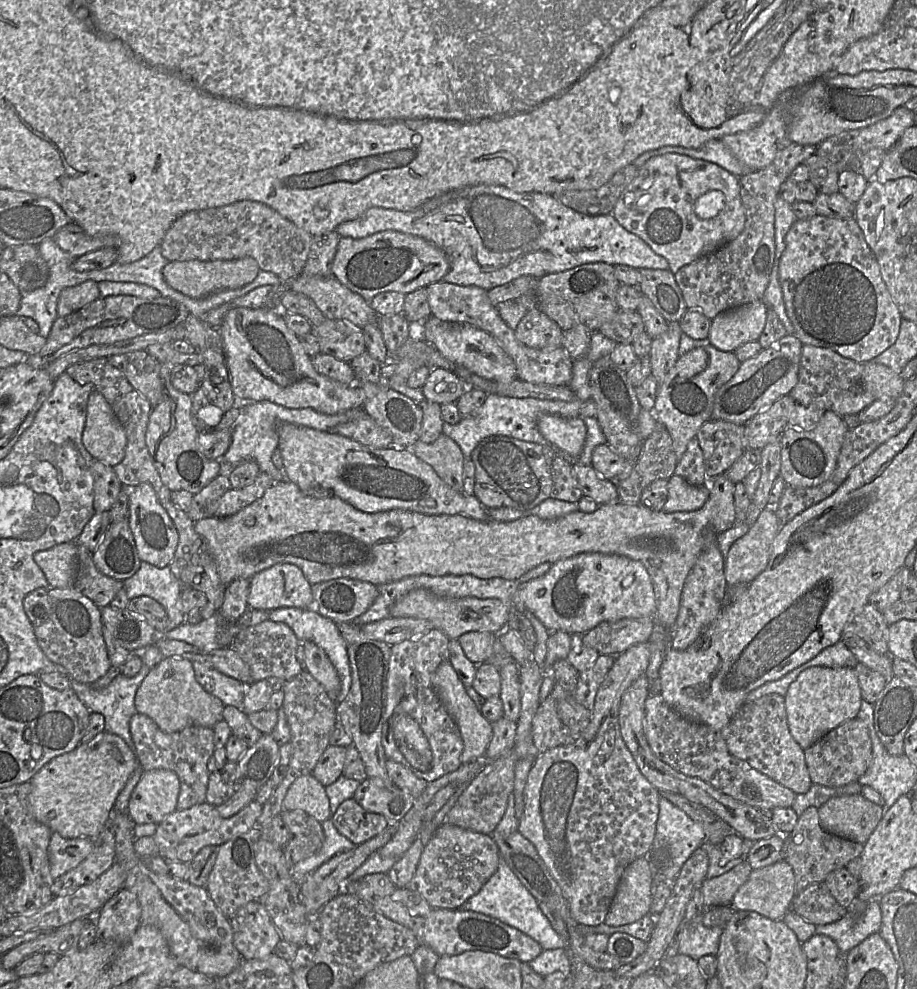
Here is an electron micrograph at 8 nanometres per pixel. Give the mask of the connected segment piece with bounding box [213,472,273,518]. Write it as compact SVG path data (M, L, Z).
M260 472L252 483L240 489L229 489L215 502L214 517L227 517L262 497L273 483L272 478Z

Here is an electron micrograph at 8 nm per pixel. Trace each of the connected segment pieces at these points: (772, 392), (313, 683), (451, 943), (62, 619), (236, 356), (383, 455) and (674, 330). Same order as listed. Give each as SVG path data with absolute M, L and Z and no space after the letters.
M787 334L758 355L742 362L734 376L715 393L711 419L745 425L779 398L790 394L798 382L803 344Z
M303 669L286 681L282 690L284 692L282 708L291 731L292 756L285 777L263 806L262 813L257 819L258 827L282 813L283 800L288 788L298 777L313 771L320 756L329 746L329 738L337 722L337 702L329 697L324 687L307 670Z
M433 908L428 915L413 916L412 928L410 929L420 945L431 948L439 956L481 950L529 963L543 951L537 941L520 930L496 918L464 909Z
M74 586L49 588L48 595L51 605L49 619L34 627L39 647L50 661L63 666L73 680L94 684L112 666L102 634L101 608Z
M237 307L225 314L217 329L222 340L222 351L234 397L242 403L270 401L290 409L311 408L329 415L362 408L366 399L363 387L357 383L341 384L317 372L298 337L288 328L284 315L281 309L266 307Z
M280 423L277 427L278 449L283 459L283 471L288 481L296 484L307 495L309 486L316 487L319 497L338 497L364 512L375 513L394 509L418 512L426 515L464 515L485 521L489 519L488 509L475 495L457 492L447 485L424 461L416 457L410 449L378 449L363 445L353 439L332 431L320 431L291 423Z
M670 322L664 333L652 339L651 374L655 377L658 385L664 381L679 357L678 348L682 333L679 322Z

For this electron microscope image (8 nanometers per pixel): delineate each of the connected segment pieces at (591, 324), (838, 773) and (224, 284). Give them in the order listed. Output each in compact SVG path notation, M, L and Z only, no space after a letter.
M596 262L543 276L535 282L534 295L538 309L563 332L579 324L586 326L591 332L599 332L602 325L611 321L620 311L616 301L619 286L614 267Z
M858 718L846 721L804 749L805 763L812 783L828 787L858 782L872 762L872 741L867 726Z
M244 257L233 260L187 260L169 262L162 270L165 282L173 289L191 298L200 299L220 290L238 289L251 283L259 266L254 258Z

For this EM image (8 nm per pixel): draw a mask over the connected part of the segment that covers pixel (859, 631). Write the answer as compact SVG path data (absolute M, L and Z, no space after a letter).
M867 603L844 627L842 638L856 635L875 652L886 655L888 649L888 627L882 612Z

